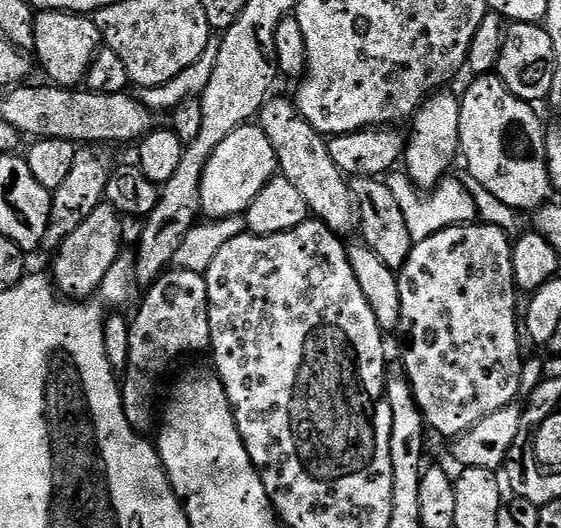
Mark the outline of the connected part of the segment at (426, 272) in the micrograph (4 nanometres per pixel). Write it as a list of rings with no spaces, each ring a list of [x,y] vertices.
[[[480,221],[466,223],[464,226],[445,228],[433,236],[427,237],[421,243],[413,244],[413,251],[406,257],[405,264],[399,270],[397,280],[399,281],[401,316],[396,334],[401,335],[402,361],[400,360],[400,362],[403,364],[405,377],[413,387],[413,396],[419,405],[422,417],[425,419],[426,428],[430,432],[438,431],[446,441],[452,441],[467,429],[474,427],[479,421],[483,421],[483,417],[503,409],[519,396],[519,381],[521,380],[521,364],[523,362],[523,354],[521,355],[523,335],[519,330],[519,303],[517,307],[519,292],[517,283],[513,280],[513,245],[510,236],[506,235],[503,229]]]

